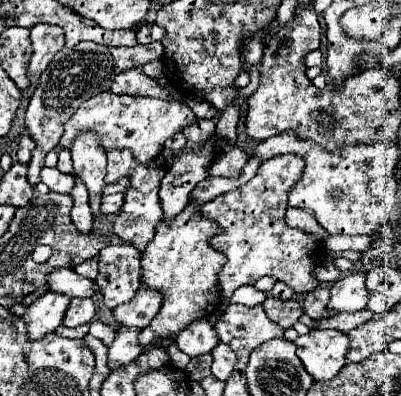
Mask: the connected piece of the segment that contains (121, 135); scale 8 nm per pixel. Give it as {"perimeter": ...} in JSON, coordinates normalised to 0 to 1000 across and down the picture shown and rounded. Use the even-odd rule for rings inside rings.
{"perimeter":[[[259,230],[254,240],[239,240],[204,260],[180,301],[160,316],[160,341],[150,371],[175,376],[185,351],[195,346],[195,331],[234,326],[259,366],[264,381],[274,376],[324,376],[334,396],[349,412],[369,412],[374,402],[389,402],[399,381],[409,376],[409,356],[454,321],[474,316],[484,306],[484,285],[474,270],[454,255],[409,255],[409,250],[324,250],[324,240],[284,240],[279,230]]]}

